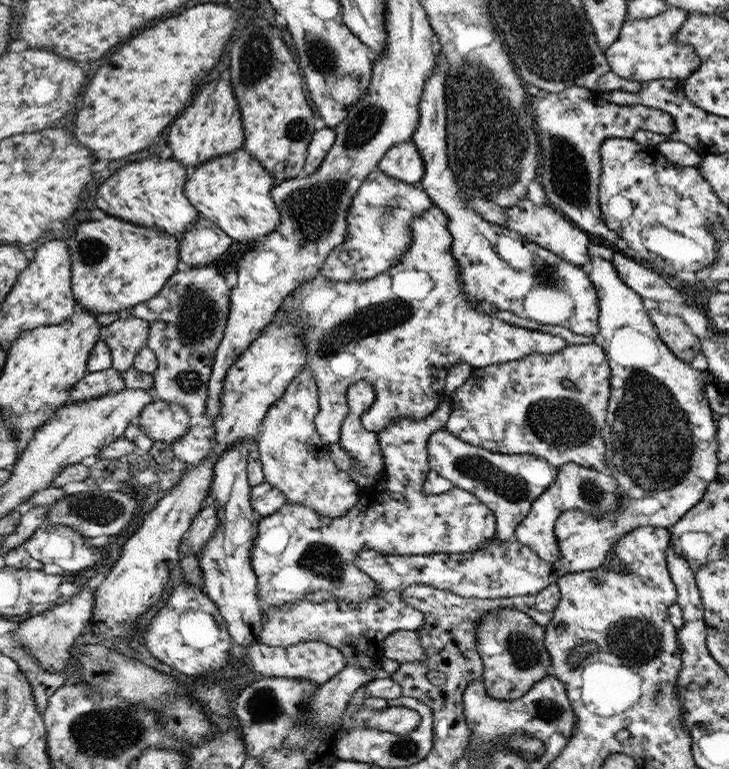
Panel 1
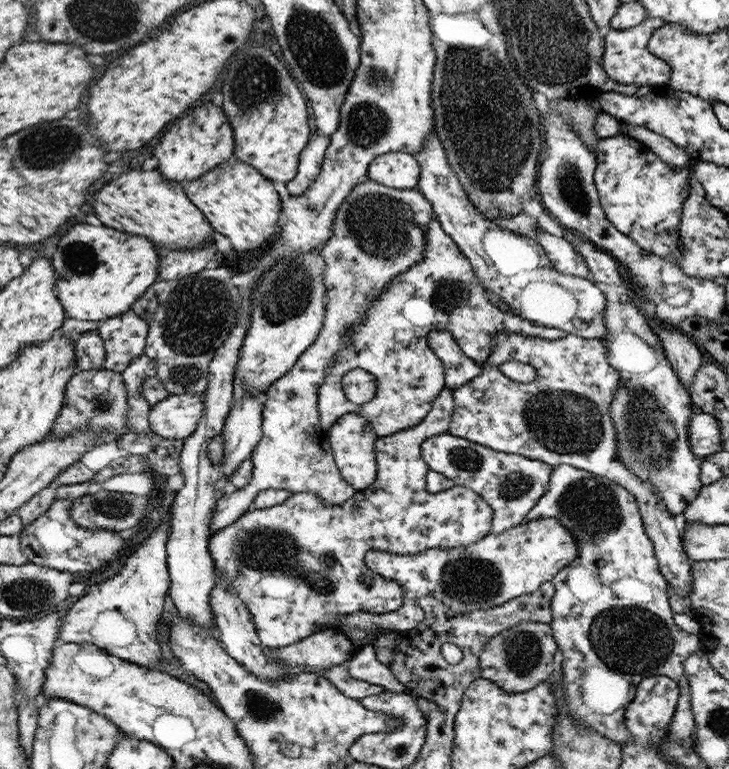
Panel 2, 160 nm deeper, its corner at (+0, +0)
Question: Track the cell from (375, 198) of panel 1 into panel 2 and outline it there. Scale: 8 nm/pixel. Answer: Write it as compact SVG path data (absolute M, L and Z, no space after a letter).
M365 179L357 187L354 187L345 202L338 207L333 220L333 235L320 248L321 255L325 257L324 280L328 288L327 305L325 312L324 329L318 338L297 363L282 378L263 395L264 401L264 434L254 447L250 459L253 471L249 483L241 489L233 489L226 492L214 508L214 516L210 520L210 532L216 534L218 530L236 523L250 505L257 499L263 490L282 489L293 493L313 492L326 506L340 506L353 499L358 491L342 476L340 468L333 456L332 440L329 431L320 422L320 406L317 404L319 388L329 376L331 363L345 346L353 342L352 326L359 326L365 318L365 313L370 307L370 301L377 300L381 296L380 291L385 290L390 282L393 282L401 272L408 270L413 264L418 264L423 259L426 244L426 228L436 213L429 199L419 191L418 187L406 190L388 188L378 184L377 181Z

